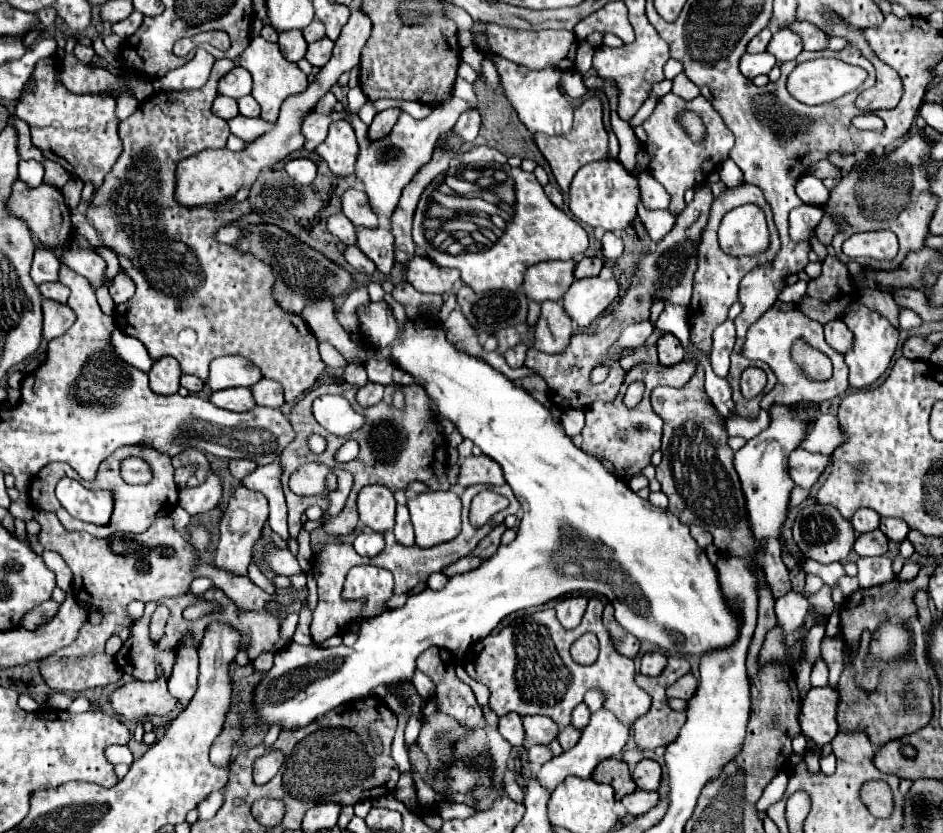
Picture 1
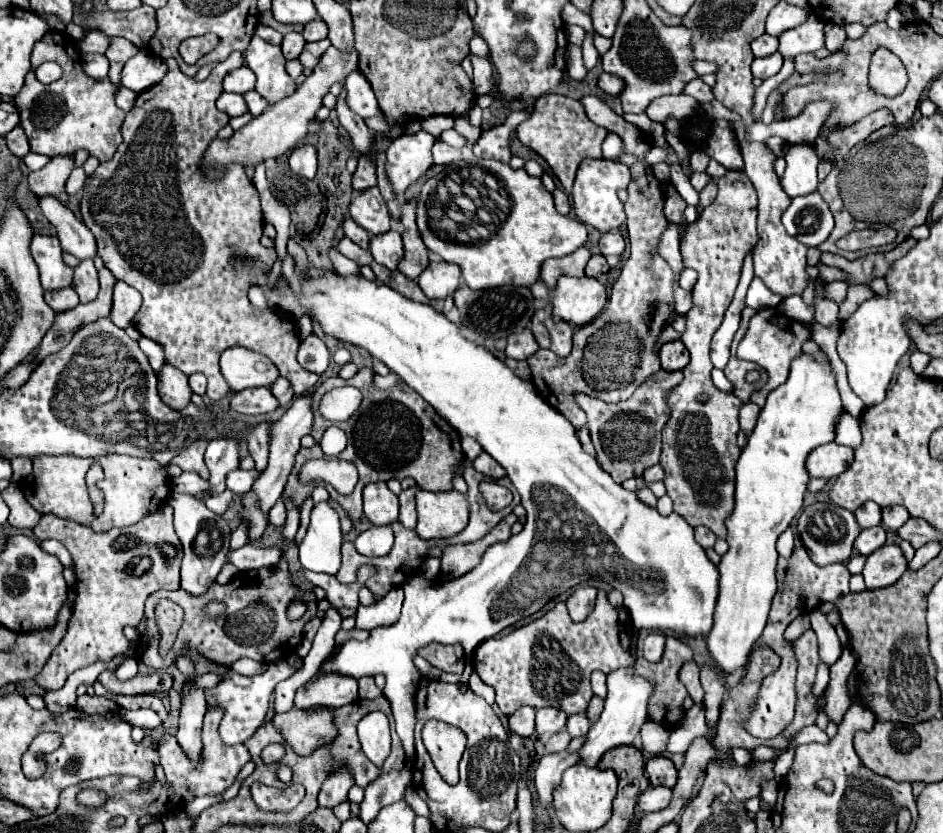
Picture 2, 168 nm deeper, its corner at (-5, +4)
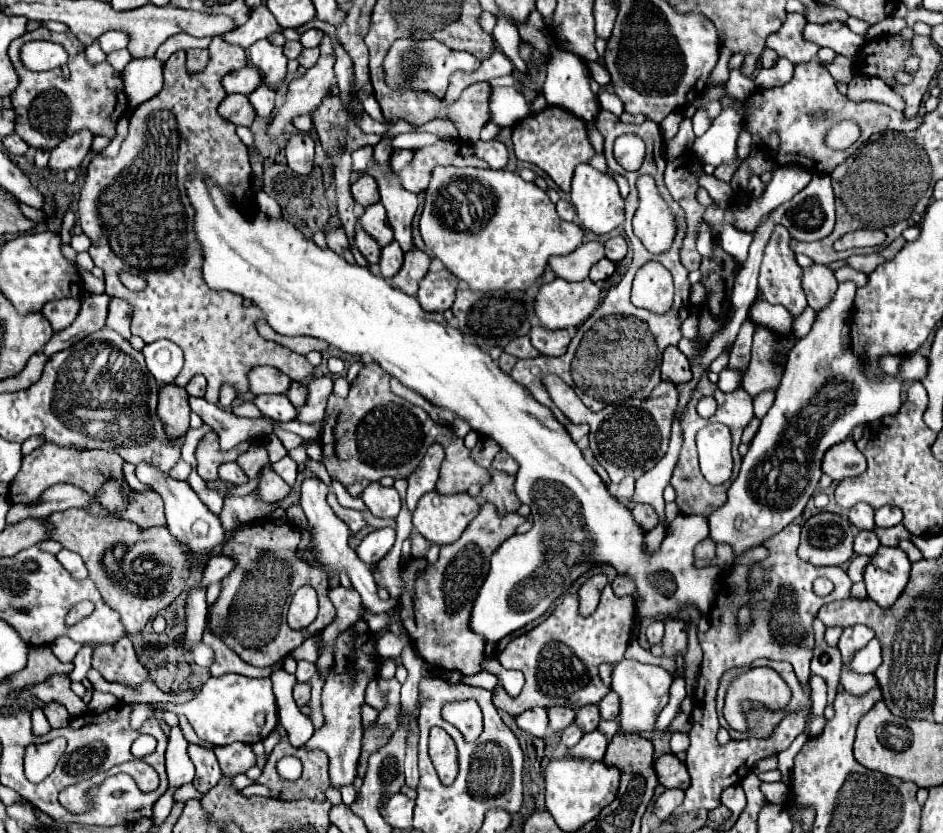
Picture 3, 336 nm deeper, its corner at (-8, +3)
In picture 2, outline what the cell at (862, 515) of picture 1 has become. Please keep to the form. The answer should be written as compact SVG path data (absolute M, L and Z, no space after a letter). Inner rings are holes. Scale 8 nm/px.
M866 502L862 504L862 508L858 508L854 512L860 528L872 528L872 526L878 526L882 522L882 508L874 502Z

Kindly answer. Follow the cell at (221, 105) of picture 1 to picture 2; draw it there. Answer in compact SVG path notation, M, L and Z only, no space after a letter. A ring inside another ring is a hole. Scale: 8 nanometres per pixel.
M224 92L224 94L218 98L216 106L218 106L222 112L226 112L228 116L242 116L242 114L248 110L248 108L246 108L246 102L244 102L244 96L242 96L242 94L230 94L230 92Z

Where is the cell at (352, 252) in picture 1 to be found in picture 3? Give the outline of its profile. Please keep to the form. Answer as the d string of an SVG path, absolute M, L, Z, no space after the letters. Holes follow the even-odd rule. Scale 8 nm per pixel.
M339 227L339 229L329 229L325 231L325 239L327 239L327 247L331 251L335 251L337 255L343 253L343 249L349 249L349 241L347 241L347 235L345 231Z

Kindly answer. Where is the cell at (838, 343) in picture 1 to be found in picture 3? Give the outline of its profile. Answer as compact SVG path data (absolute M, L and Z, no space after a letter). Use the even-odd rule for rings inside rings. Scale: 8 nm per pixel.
M811 263L803 269L803 291L811 309L823 309L837 291L837 279L829 265Z

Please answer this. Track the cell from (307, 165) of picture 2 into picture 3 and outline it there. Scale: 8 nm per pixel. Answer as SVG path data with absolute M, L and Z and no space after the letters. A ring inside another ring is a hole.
M297 133L287 141L285 157L287 165L295 173L309 175L313 171L313 155L315 155L315 143L309 133Z

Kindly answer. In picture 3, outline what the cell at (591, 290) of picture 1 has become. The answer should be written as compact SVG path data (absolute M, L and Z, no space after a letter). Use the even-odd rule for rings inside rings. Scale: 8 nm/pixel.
M557 277L551 283L539 285L539 291L537 291L537 297L535 297L535 313L537 313L537 317L539 317L539 321L545 329L557 331L557 329L581 325L597 309L599 301L601 301L601 291L595 287L595 283L591 279L571 283L571 281Z

